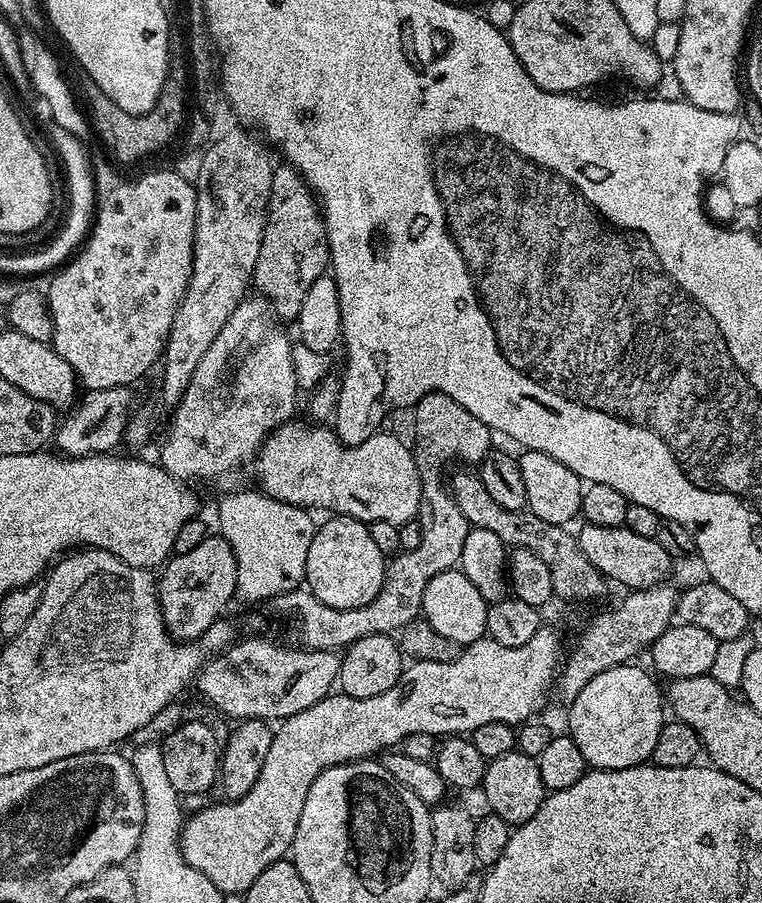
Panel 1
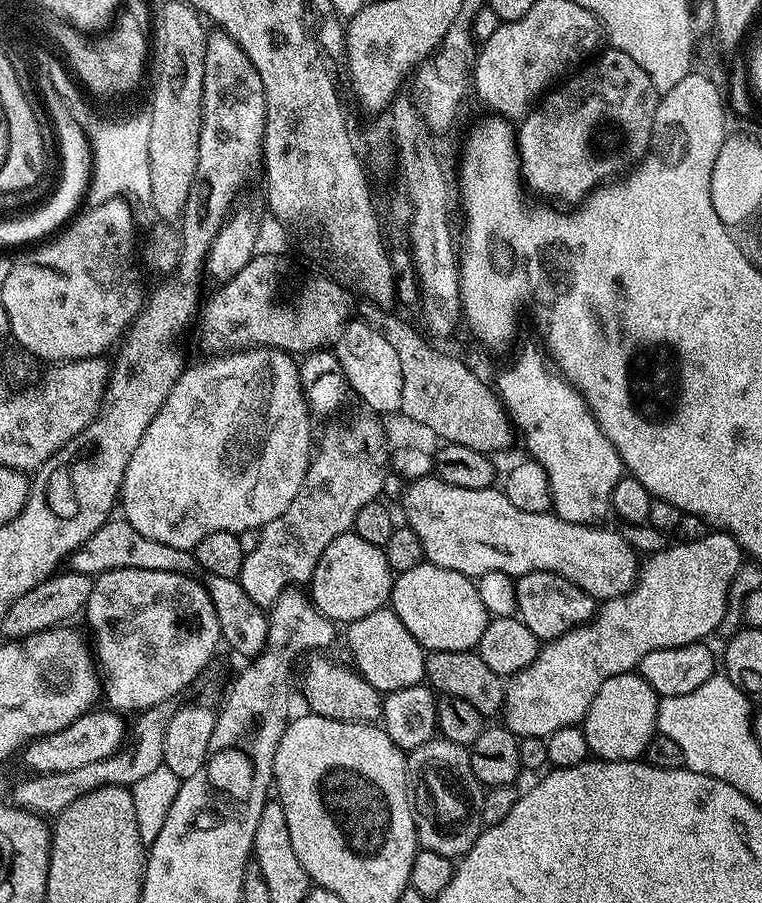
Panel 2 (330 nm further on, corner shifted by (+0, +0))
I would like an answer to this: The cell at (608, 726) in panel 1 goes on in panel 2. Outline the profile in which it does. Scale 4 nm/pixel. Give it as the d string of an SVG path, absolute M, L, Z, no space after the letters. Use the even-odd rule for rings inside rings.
M635 671L606 678L582 721L589 753L601 760L640 760L652 737L657 735L657 714L656 691Z

